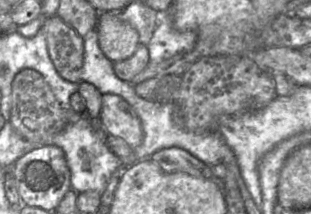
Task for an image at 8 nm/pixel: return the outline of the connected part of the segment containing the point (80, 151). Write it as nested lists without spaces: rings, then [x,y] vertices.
[[[81,117],[67,125],[62,131],[48,139],[46,145],[55,145],[64,151],[71,174],[71,188],[77,193],[89,190],[102,193],[111,176],[124,167],[120,158],[109,149],[104,137],[95,130],[86,117]]]

